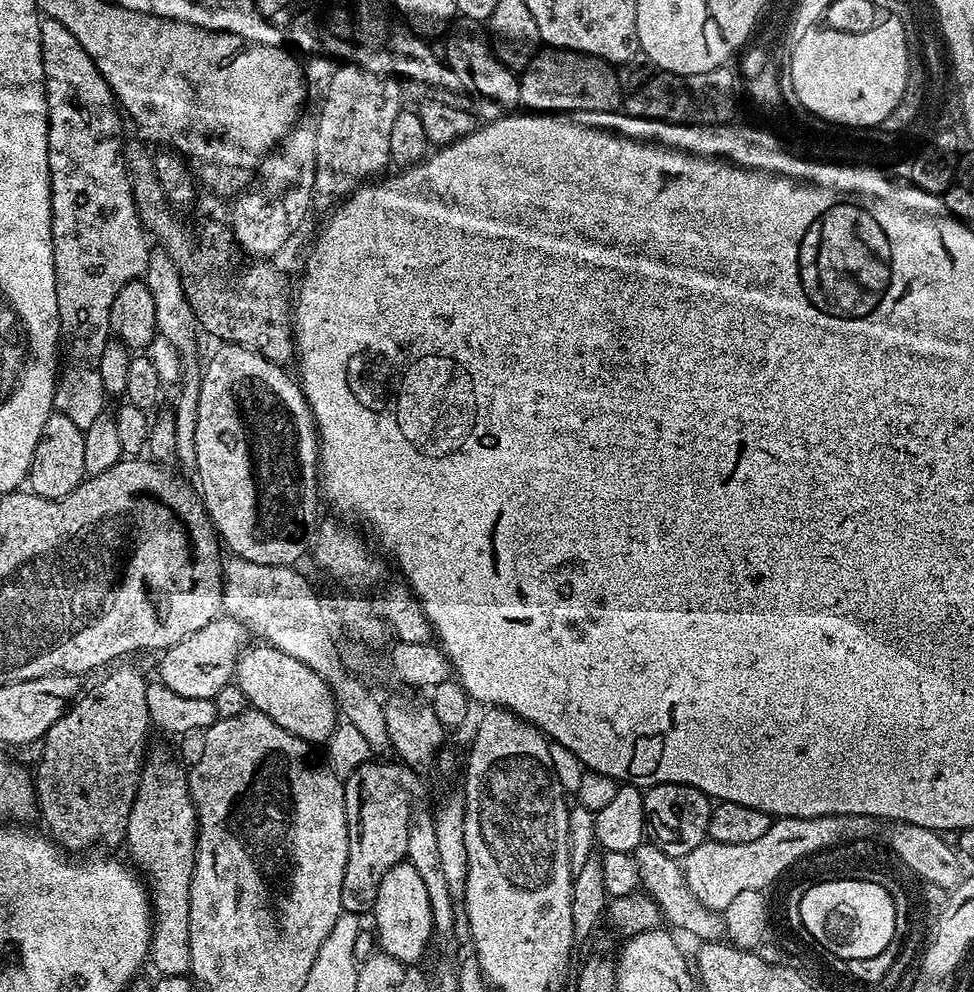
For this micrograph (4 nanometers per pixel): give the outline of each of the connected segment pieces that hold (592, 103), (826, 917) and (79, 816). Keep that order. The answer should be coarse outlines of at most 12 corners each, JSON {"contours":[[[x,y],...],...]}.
{"contours":[[[541,50],[519,73],[532,114],[614,112],[617,69]],[[859,878],[808,884],[800,916],[840,962],[891,946],[896,902]],[[115,668],[50,726],[34,768],[47,835],[121,843],[149,681]]]}

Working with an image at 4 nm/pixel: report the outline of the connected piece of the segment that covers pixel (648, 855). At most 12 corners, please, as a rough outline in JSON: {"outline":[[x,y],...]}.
{"outline":[[645,842],[630,853],[634,871],[665,921],[712,942],[725,935],[679,875],[673,857]]}

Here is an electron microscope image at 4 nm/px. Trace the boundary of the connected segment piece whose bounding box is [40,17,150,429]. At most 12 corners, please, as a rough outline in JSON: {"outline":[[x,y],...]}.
{"outline":[[40,24],[55,411],[105,411],[114,294],[145,275],[121,109],[70,30]]}

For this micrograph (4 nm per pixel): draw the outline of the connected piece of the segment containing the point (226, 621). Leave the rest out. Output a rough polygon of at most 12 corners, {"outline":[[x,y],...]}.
{"outline":[[227,614],[163,649],[159,683],[215,700],[246,647]]}

